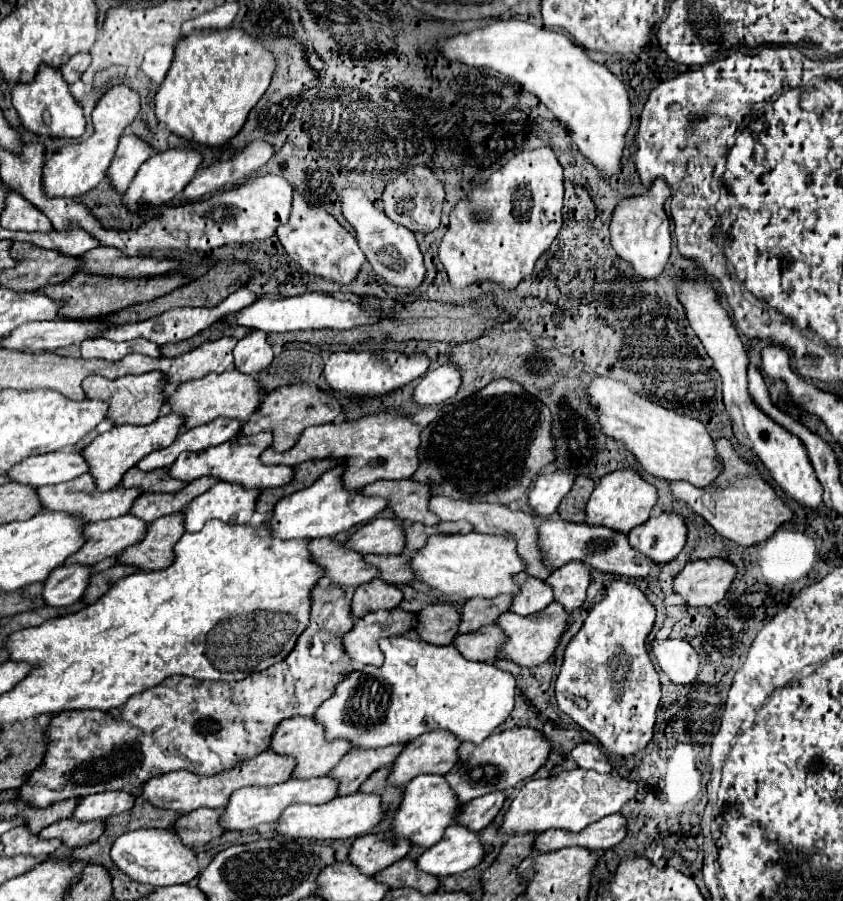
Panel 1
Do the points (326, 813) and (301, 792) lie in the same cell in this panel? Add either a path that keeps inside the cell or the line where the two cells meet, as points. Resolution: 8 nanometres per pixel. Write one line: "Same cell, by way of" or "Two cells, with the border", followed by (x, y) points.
Two cells, with the border (276, 822), (281, 817), (281, 814), (289, 806), (292, 806), (293, 804), (328, 804), (329, 802), (331, 802), (331, 800), (338, 798), (340, 795)

